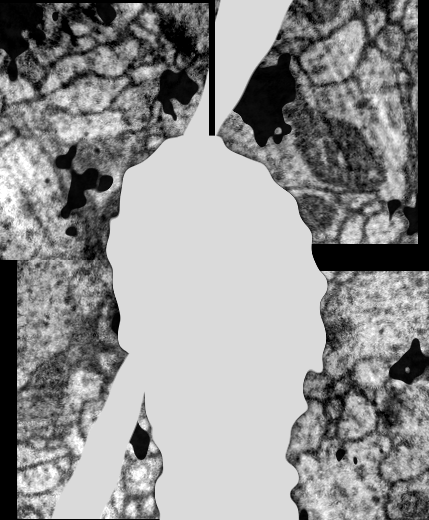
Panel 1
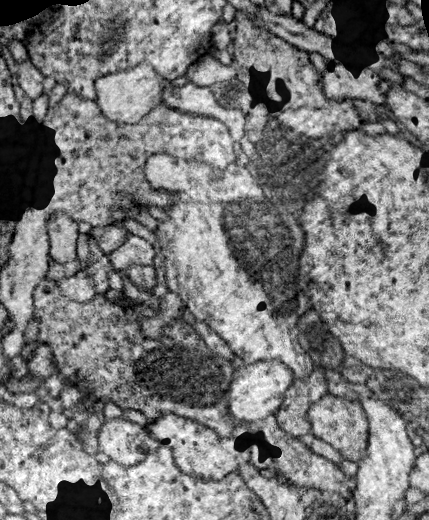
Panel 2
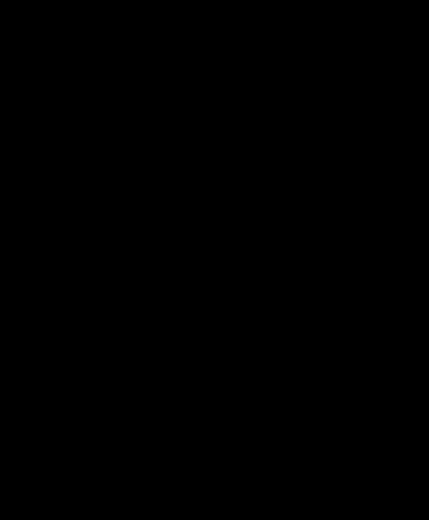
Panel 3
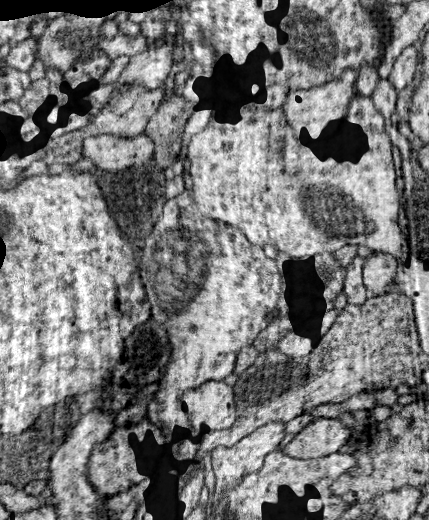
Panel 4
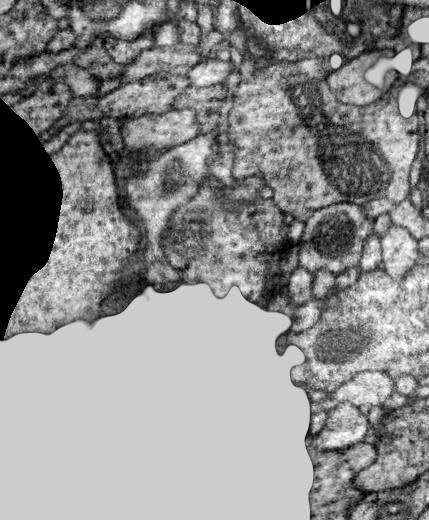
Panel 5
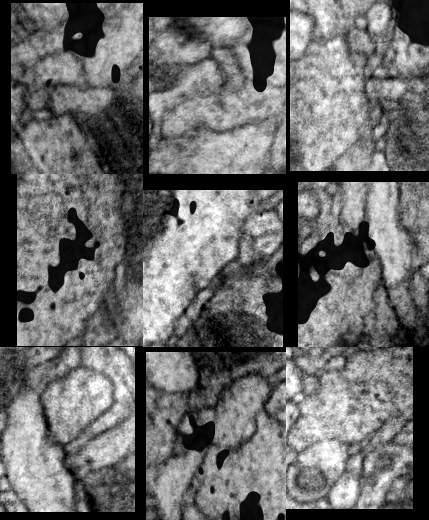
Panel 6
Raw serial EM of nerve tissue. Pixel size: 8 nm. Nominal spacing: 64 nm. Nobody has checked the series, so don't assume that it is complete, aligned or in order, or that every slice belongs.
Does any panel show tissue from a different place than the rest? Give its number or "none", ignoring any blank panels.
none

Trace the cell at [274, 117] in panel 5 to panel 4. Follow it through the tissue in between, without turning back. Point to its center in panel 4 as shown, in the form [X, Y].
[308, 203]

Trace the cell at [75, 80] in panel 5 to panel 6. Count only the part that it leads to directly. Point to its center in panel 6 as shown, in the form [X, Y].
[65, 68]

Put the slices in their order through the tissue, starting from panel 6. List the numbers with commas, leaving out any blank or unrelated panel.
6, 2, 4, 1, 5

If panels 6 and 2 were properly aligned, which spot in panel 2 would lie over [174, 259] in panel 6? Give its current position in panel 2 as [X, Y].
[224, 288]

